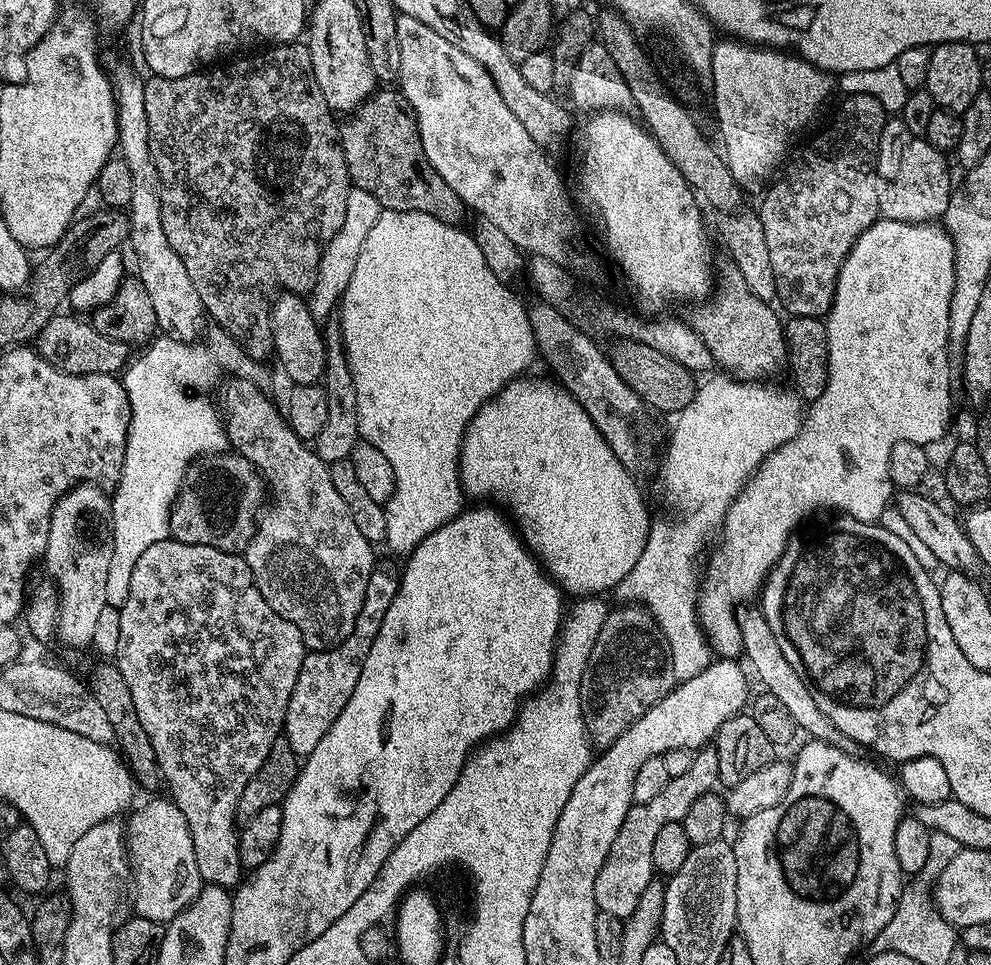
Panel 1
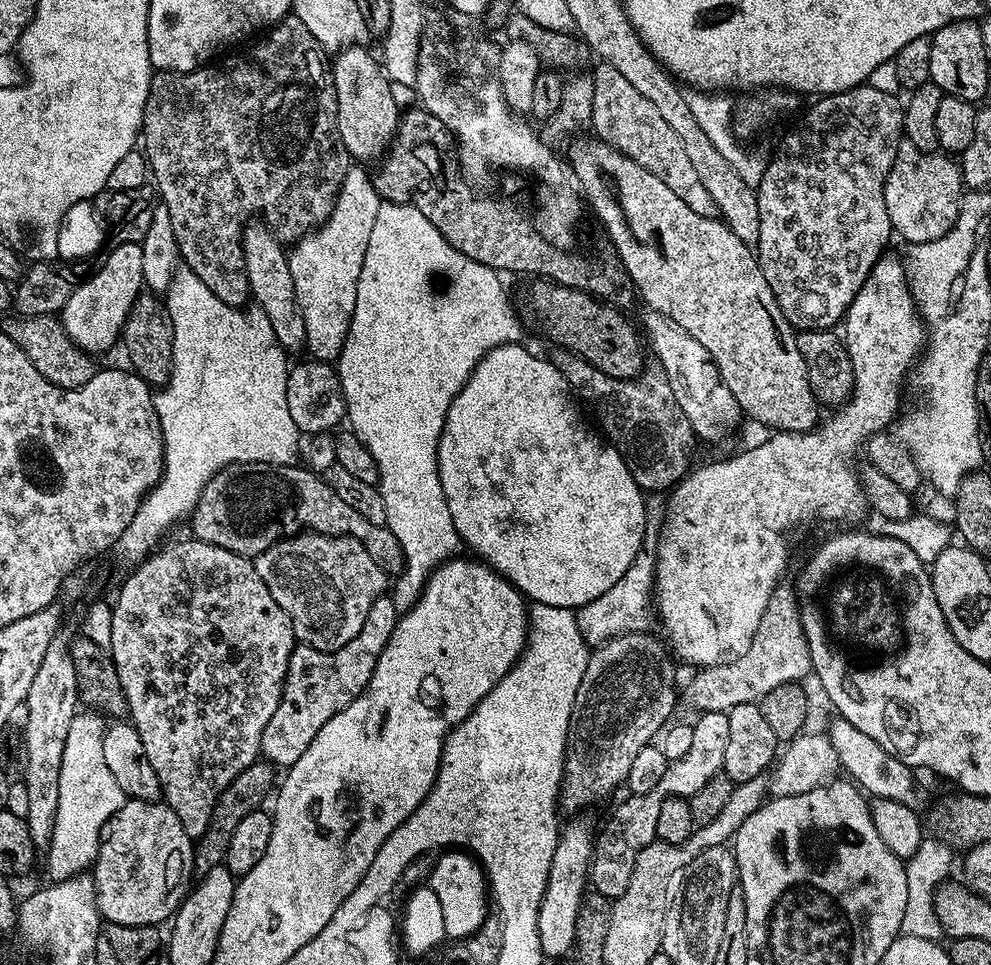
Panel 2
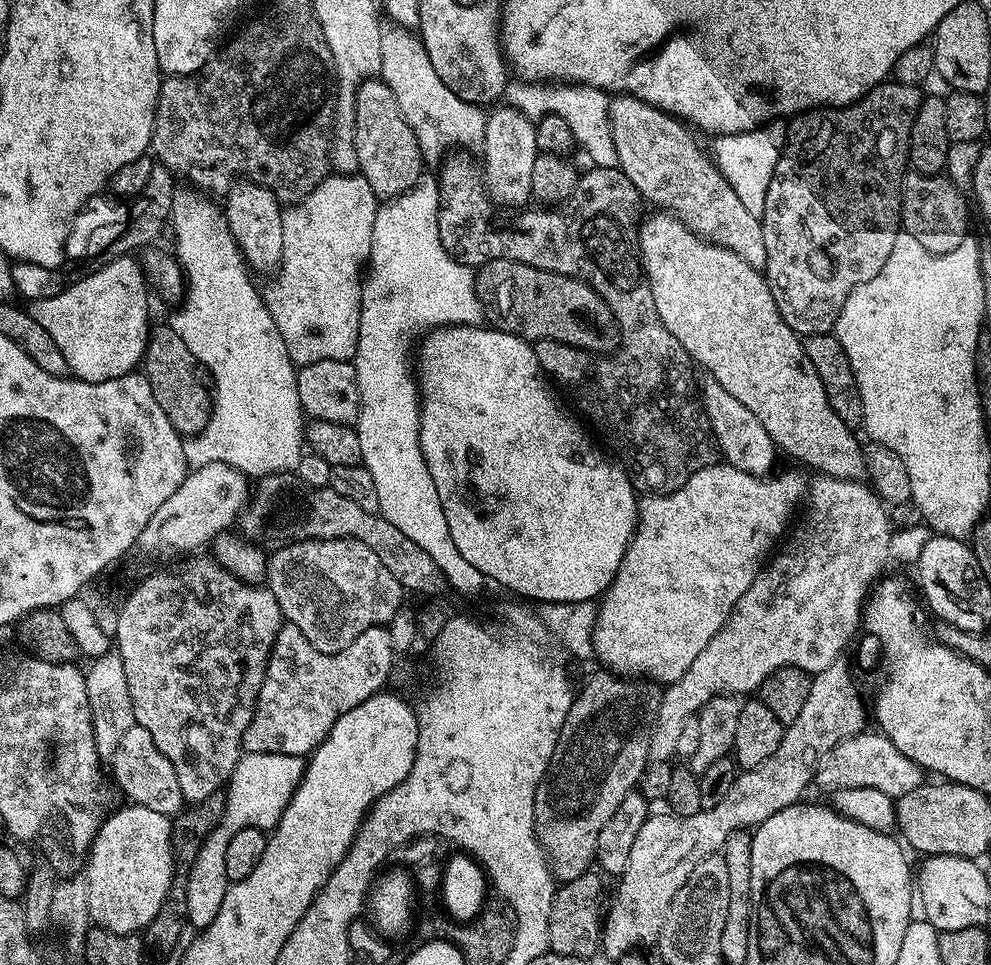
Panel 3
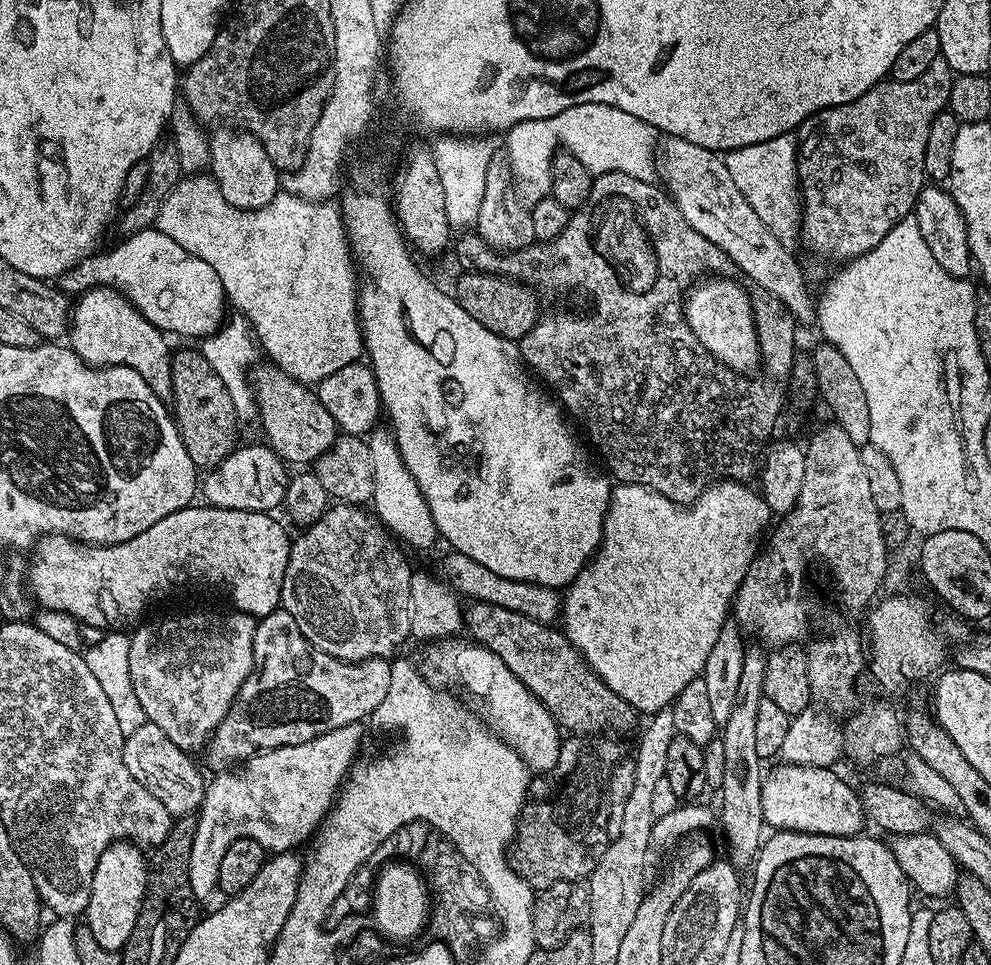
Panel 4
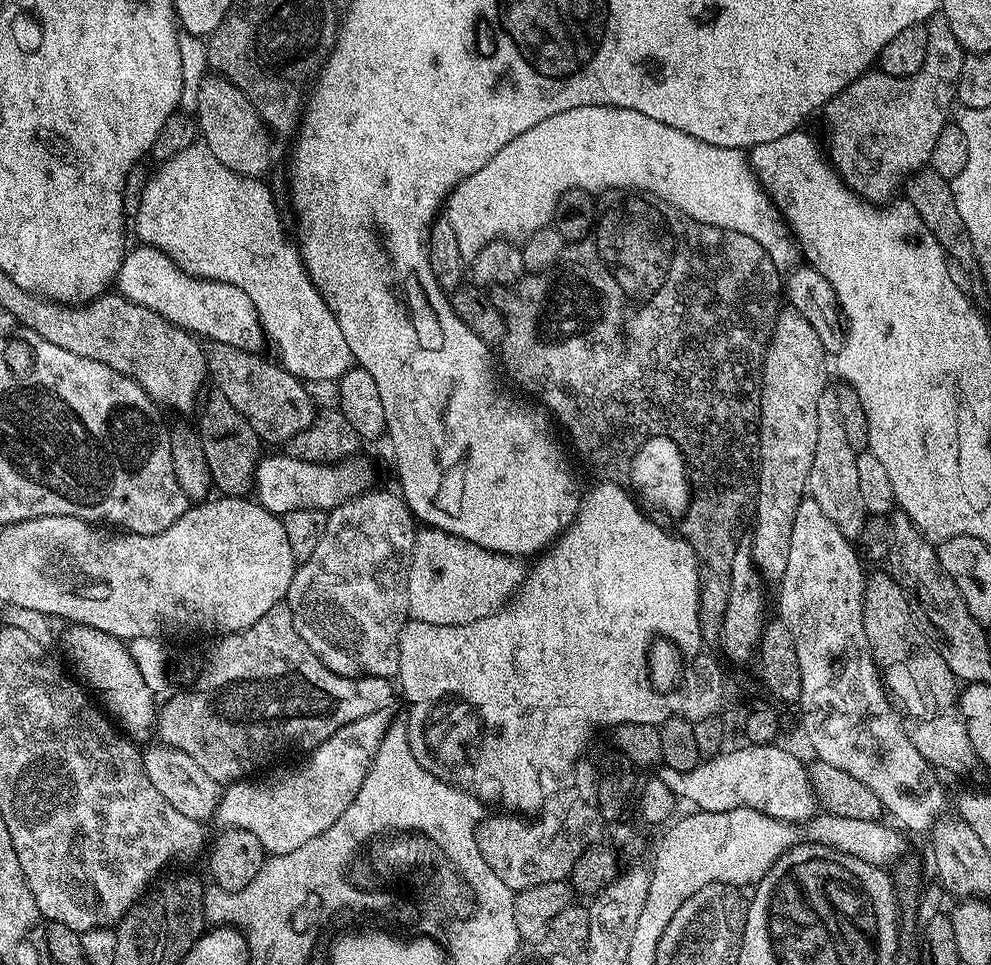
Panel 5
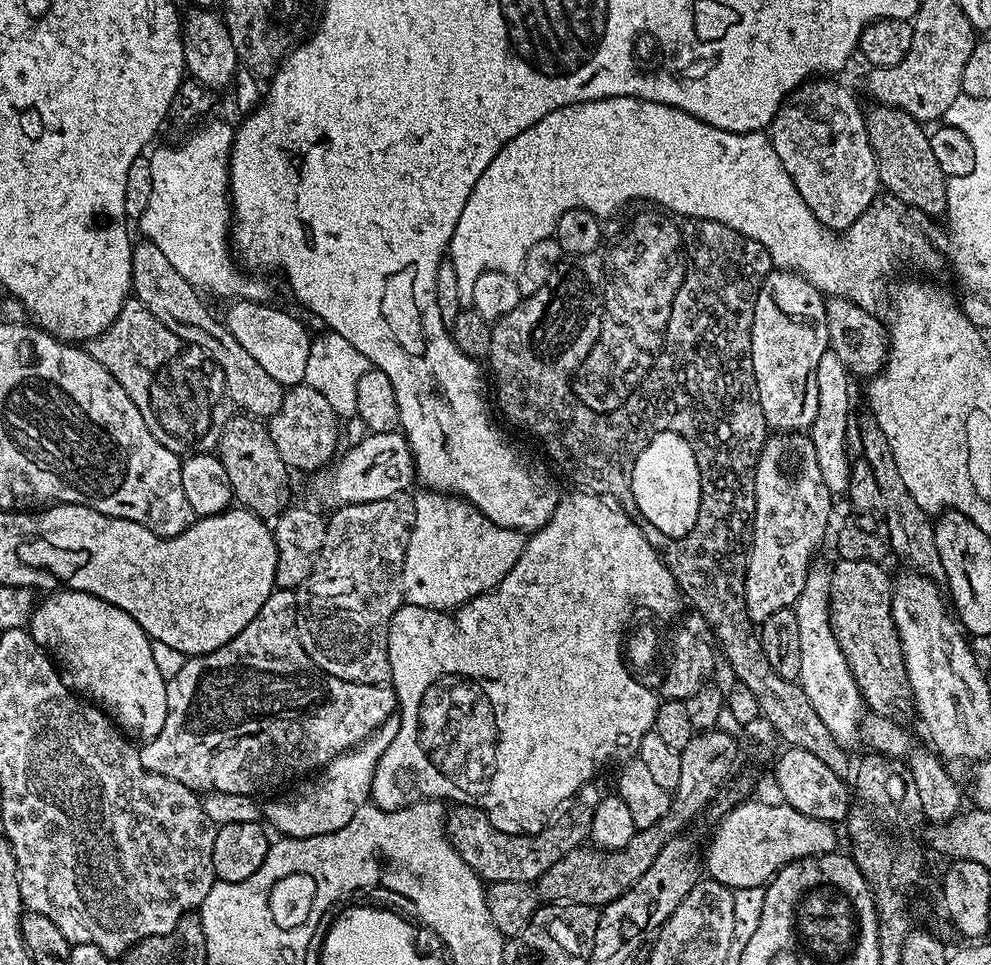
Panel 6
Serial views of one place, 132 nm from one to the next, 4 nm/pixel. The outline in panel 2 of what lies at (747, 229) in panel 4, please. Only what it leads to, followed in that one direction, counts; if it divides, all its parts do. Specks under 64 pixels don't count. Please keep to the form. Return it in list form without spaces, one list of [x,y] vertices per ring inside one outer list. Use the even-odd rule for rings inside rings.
[[[603,62],[597,63],[596,72],[591,73],[594,82],[594,110],[592,111],[591,131],[599,139],[605,140],[610,146],[614,146],[626,158],[634,158],[638,166],[650,170],[655,174],[694,210],[694,214],[703,216],[716,216],[714,198],[710,198],[706,186],[698,178],[694,166],[690,166],[690,158],[686,155],[686,146],[682,146],[682,138],[674,134],[674,129],[667,124],[666,118],[658,114],[657,108],[651,104],[643,94],[638,94],[626,77],[618,74],[614,66]]]

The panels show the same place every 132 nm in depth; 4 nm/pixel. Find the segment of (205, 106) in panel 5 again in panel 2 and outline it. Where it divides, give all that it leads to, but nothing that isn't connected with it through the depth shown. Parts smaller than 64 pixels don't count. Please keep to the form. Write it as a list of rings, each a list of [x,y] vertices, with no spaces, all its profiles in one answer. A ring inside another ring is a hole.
[[[249,222],[244,226],[244,233],[240,235],[242,254],[244,255],[244,269],[248,279],[248,291],[255,307],[261,308],[270,318],[270,327],[274,335],[283,346],[285,352],[295,354],[306,344],[306,330],[304,319],[298,306],[294,277],[290,275],[288,252],[275,231],[263,222]]]

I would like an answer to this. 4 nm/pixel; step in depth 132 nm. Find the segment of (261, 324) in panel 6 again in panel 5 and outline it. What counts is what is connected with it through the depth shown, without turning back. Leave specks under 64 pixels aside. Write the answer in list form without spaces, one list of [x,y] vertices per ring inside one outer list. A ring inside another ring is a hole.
[[[136,246],[133,252],[131,249],[120,264],[114,288],[130,302],[138,302],[154,310],[162,318],[197,337],[209,336],[207,339],[213,343],[238,346],[255,353],[259,353],[262,349],[260,347],[266,344],[258,310],[254,310],[254,302],[250,302],[246,293],[238,290],[238,286],[230,286],[217,280],[197,280],[157,248]]]

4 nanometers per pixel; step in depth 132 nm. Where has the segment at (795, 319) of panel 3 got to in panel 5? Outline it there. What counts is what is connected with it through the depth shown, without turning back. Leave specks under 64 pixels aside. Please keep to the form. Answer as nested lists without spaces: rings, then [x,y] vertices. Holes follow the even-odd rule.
[[[937,14],[932,17],[931,20],[927,21],[926,24],[926,39],[924,42],[924,61],[922,66],[913,74],[913,76],[891,76],[885,72],[879,70],[868,70],[865,71],[863,76],[859,76],[854,82],[850,82],[850,86],[846,86],[846,90],[842,90],[837,96],[833,96],[822,109],[822,116],[828,119],[828,132],[832,135],[832,156],[836,160],[840,160],[845,156],[850,163],[856,167],[856,172],[852,172],[846,178],[847,187],[852,192],[859,194],[865,201],[868,202],[888,202],[892,195],[896,191],[901,191],[902,185],[911,177],[913,174],[921,171],[931,161],[932,151],[934,150],[934,142],[938,140],[938,134],[942,134],[944,125],[949,123],[950,116],[948,111],[951,110],[952,104],[957,103],[956,99],[956,87],[958,86],[958,74],[962,74],[962,62],[965,58],[965,51],[963,46],[958,42],[958,38],[954,38],[954,34],[950,30],[950,26],[946,22],[946,18],[943,14]]]

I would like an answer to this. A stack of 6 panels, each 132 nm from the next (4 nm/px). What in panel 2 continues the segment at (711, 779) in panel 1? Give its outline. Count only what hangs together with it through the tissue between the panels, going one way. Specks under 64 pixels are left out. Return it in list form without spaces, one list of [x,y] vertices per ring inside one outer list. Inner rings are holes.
[[[701,712],[695,717],[696,726],[691,729],[691,747],[687,748],[687,753],[678,760],[673,760],[668,765],[666,774],[662,774],[662,779],[650,794],[645,796],[629,795],[628,800],[624,800],[612,812],[612,817],[604,824],[604,829],[599,829],[594,840],[592,849],[592,866],[588,870],[591,891],[597,892],[600,896],[607,896],[609,901],[617,900],[622,894],[626,894],[626,886],[630,886],[630,874],[634,874],[634,862],[638,854],[646,846],[650,846],[657,839],[655,827],[657,825],[658,814],[661,813],[662,802],[675,796],[692,797],[700,791],[702,786],[706,786],[710,778],[723,773],[726,762],[726,746],[730,739],[730,722],[726,712]]]

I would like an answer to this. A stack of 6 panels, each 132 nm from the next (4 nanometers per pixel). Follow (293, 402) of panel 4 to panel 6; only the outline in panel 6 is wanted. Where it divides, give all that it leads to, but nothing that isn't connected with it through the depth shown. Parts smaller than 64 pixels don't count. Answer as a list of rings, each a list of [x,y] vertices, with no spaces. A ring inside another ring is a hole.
[[[145,239],[132,246],[131,295],[140,300],[142,306],[146,306],[146,310],[150,310],[150,314],[162,322],[162,326],[174,330],[174,334],[178,334],[178,338],[186,343],[198,346],[219,366],[226,382],[228,399],[235,407],[236,404],[240,407],[237,409],[241,413],[253,418],[267,418],[274,415],[278,406],[282,406],[285,385],[274,382],[274,378],[270,378],[270,374],[258,366],[258,361],[240,345],[238,338],[228,332],[228,327],[217,317],[216,320],[212,317],[211,310],[200,301],[202,296],[197,288],[186,282],[186,278],[182,278],[174,266],[170,266],[170,261],[162,255],[158,246]]]

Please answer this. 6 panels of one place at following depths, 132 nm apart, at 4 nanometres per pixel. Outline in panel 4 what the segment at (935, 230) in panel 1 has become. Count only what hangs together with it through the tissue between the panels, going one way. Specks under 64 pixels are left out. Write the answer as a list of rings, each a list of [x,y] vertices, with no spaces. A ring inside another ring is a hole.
[[[718,480],[689,505],[676,504],[670,498],[641,484],[620,482],[613,487],[608,513],[604,519],[604,533],[598,542],[596,554],[563,593],[562,631],[568,641],[584,656],[585,663],[602,678],[602,682],[606,682],[606,686],[610,686],[614,694],[618,694],[627,704],[632,705],[637,713],[665,711],[686,690],[686,686],[703,673],[706,658],[710,658],[710,650],[714,642],[718,642],[718,634],[729,619],[730,607],[735,601],[736,591],[740,589],[742,578],[746,578],[746,570],[754,562],[756,553],[761,551],[762,541],[774,520],[772,507],[764,500],[763,495],[755,487],[748,487],[752,486],[738,480]]]

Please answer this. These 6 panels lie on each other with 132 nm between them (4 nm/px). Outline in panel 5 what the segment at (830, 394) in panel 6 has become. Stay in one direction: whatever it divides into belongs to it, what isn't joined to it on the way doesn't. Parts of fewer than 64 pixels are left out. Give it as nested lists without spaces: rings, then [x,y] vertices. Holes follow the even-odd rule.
[[[825,390],[818,398],[818,446],[814,446],[814,462],[810,466],[807,491],[820,504],[827,516],[849,538],[859,537],[866,521],[862,490],[858,490],[858,466],[853,437],[848,437],[849,425],[842,422],[835,391]]]

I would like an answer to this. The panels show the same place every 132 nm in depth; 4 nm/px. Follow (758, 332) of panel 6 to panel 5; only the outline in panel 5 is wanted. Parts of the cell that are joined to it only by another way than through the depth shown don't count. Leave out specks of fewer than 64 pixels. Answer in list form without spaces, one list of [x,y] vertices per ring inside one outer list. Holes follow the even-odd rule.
[[[784,306],[772,324],[772,337],[769,340],[767,337],[766,347],[762,352],[760,483],[756,485],[756,507],[754,527],[750,532],[750,547],[752,563],[765,581],[778,582],[786,574],[786,558],[790,554],[794,514],[801,500],[805,499],[810,466],[814,462],[814,446],[818,446],[818,398],[822,398],[826,390],[824,359],[826,353],[822,338],[814,331],[814,326],[810,326],[810,322],[806,322],[806,318],[802,318],[802,314],[798,314],[795,308]]]

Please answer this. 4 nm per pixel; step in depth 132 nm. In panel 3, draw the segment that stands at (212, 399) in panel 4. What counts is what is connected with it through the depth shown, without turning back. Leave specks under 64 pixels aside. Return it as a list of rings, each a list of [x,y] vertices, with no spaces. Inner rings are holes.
[[[171,323],[151,325],[142,361],[142,374],[150,382],[150,390],[154,390],[158,406],[162,406],[166,418],[170,418],[181,437],[195,436],[206,426],[208,415],[212,412],[212,397],[205,381],[204,384],[200,381],[201,373],[194,354],[190,354],[186,342],[178,338]]]

